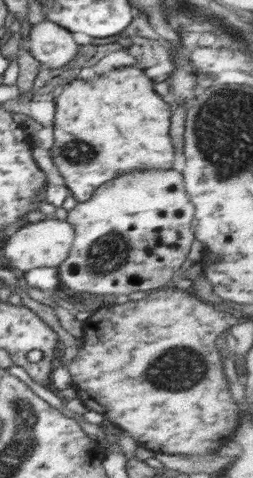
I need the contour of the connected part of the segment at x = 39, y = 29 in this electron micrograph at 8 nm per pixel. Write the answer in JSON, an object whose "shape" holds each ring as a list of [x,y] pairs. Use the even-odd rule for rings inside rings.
{"shape":[[[45,19],[29,33],[30,53],[40,61],[42,69],[58,69],[70,63],[78,53],[79,45],[72,34]]]}

